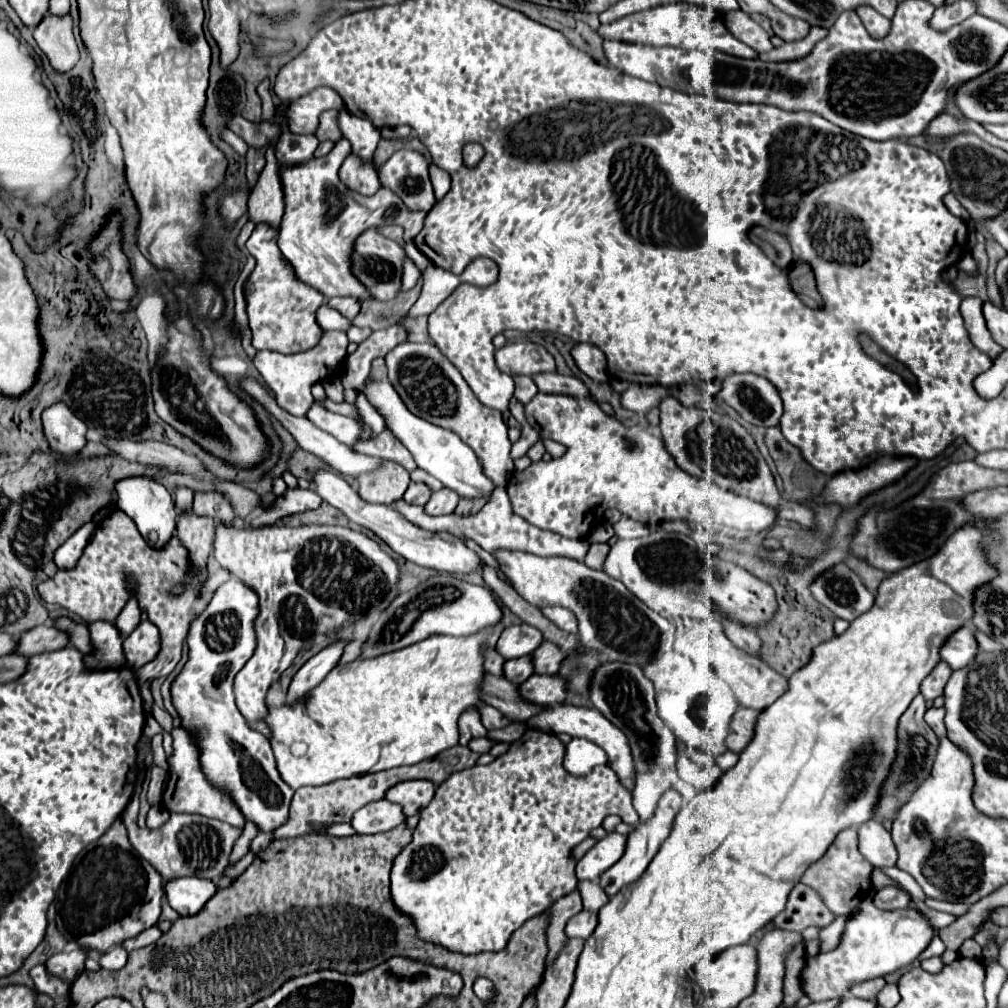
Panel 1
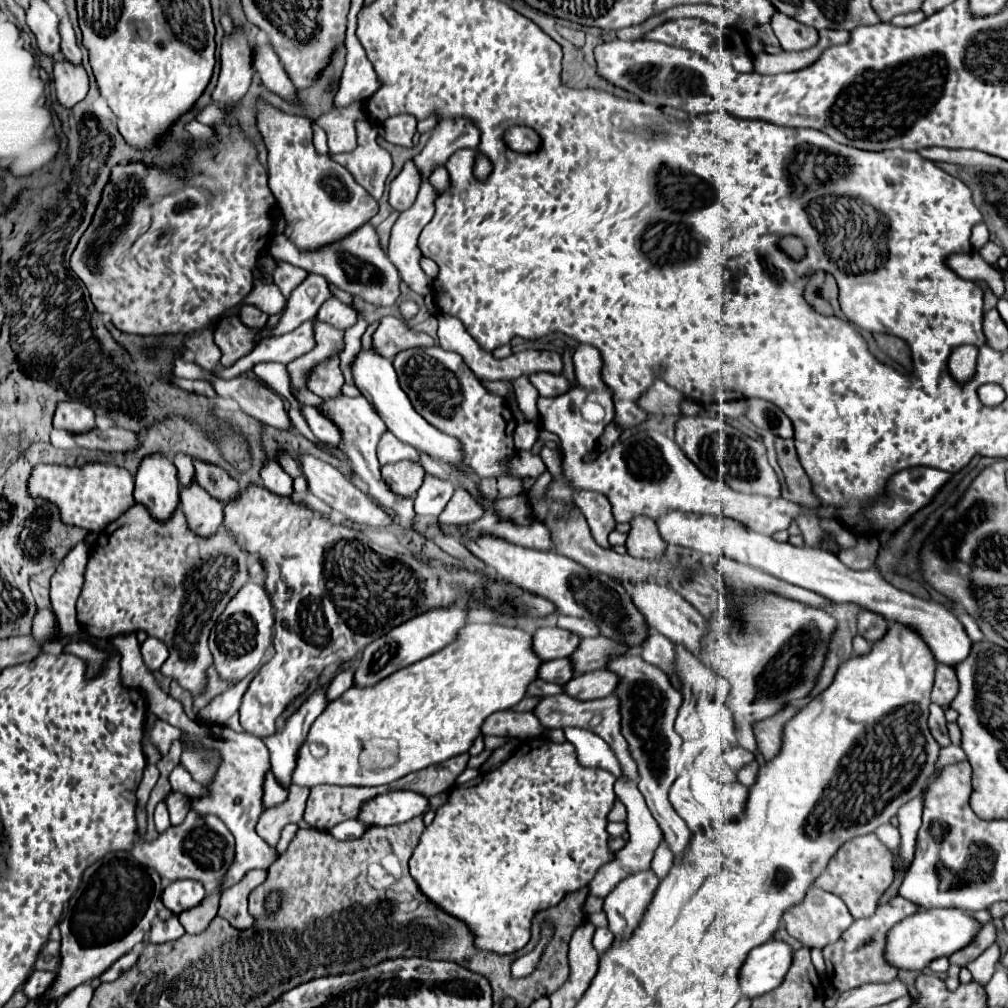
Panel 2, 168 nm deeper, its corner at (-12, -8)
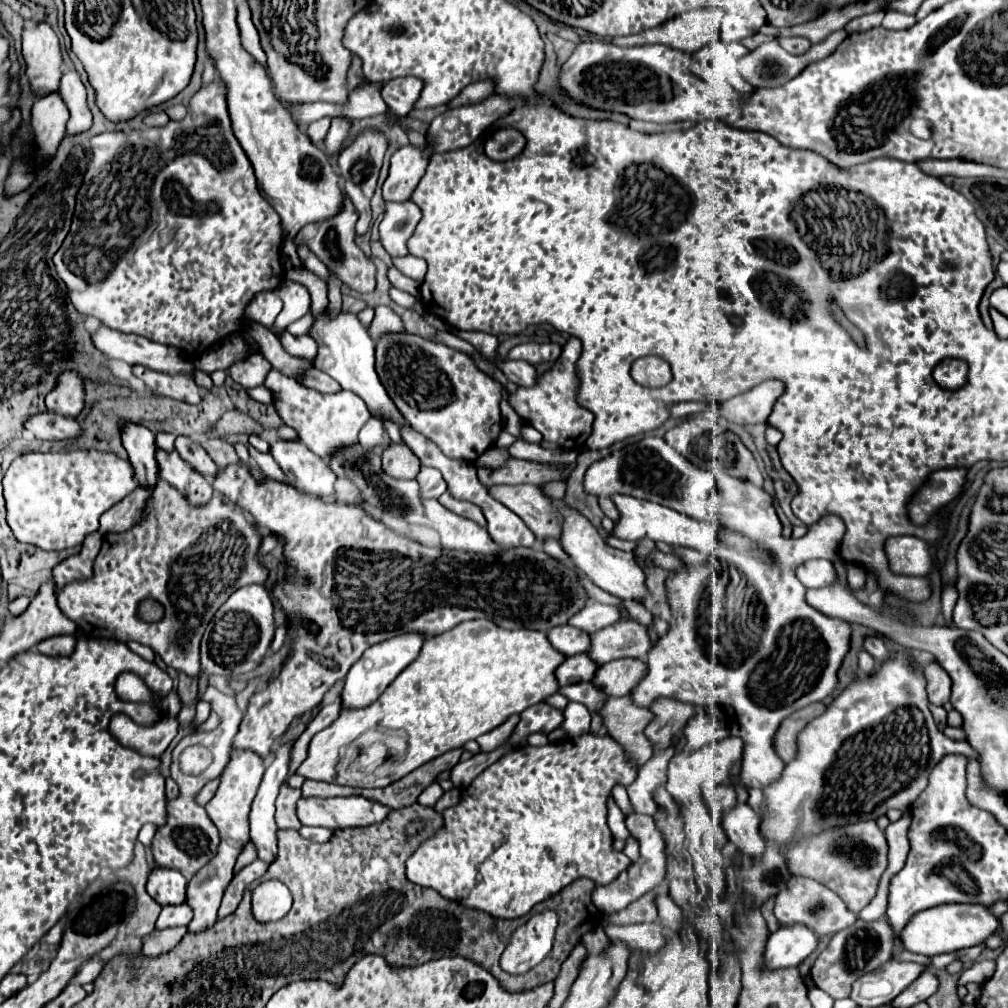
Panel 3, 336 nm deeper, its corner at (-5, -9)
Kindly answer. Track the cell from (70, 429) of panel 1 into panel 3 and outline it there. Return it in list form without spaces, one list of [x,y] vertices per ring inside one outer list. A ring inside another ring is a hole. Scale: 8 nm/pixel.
[[[66,374],[60,378],[60,386],[46,396],[48,412],[56,412],[68,418],[76,418],[84,408],[84,388],[76,374]]]

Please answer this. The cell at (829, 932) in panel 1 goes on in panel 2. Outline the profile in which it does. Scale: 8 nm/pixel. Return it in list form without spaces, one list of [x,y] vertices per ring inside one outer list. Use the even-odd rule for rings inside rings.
[[[895,897],[883,905],[877,907],[877,911],[871,917],[865,919],[857,919],[853,921],[853,925],[841,935],[839,941],[827,945],[823,949],[823,959],[827,965],[827,975],[833,983],[833,987],[843,993],[855,987],[861,987],[869,981],[891,981],[897,977],[897,969],[891,967],[887,963],[887,959],[883,957],[883,949],[885,949],[885,939],[887,939],[887,931],[897,925],[899,921],[903,921],[905,917],[913,915],[919,907],[915,907],[911,901],[903,899],[903,897]]]

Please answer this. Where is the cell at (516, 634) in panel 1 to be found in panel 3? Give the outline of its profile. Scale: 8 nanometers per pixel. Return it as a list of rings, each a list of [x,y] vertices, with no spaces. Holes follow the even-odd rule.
[[[564,624],[564,626],[556,626],[548,632],[548,642],[560,654],[574,656],[574,654],[582,654],[588,650],[590,636],[584,634],[582,630],[576,630],[574,626]]]

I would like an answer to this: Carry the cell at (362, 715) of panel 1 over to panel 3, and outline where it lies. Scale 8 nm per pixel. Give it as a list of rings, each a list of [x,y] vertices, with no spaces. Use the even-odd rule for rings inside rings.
[[[470,620],[454,626],[444,634],[436,634],[426,638],[420,656],[404,668],[396,680],[380,694],[376,702],[366,708],[342,708],[340,716],[322,732],[318,732],[308,744],[308,756],[298,766],[296,774],[308,780],[322,780],[322,782],[336,782],[338,772],[336,764],[340,760],[340,748],[356,740],[362,732],[370,728],[404,728],[410,740],[408,754],[402,762],[398,762],[396,770],[390,772],[390,782],[410,774],[418,766],[434,760],[436,756],[462,748],[468,740],[476,740],[478,736],[490,732],[492,728],[500,726],[510,714],[520,714],[532,704],[542,702],[546,696],[558,690],[558,682],[554,678],[554,670],[558,664],[564,662],[564,656],[556,652],[544,632],[536,630],[504,630],[488,620]]]

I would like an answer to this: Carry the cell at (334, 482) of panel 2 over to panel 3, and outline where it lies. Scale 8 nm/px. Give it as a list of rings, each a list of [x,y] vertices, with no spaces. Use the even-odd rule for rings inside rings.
[[[278,440],[270,446],[270,454],[286,472],[288,484],[298,488],[302,494],[334,500],[336,474],[320,456],[312,454],[306,444]]]

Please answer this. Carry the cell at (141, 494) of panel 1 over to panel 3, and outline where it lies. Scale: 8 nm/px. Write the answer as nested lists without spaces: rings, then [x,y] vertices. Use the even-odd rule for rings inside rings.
[[[128,424],[122,430],[122,444],[130,456],[138,486],[152,490],[158,482],[158,472],[160,472],[156,460],[158,448],[154,442],[154,434],[144,426]]]

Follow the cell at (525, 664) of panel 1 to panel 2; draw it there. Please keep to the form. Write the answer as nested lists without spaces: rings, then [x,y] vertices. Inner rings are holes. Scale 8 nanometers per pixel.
[[[553,659],[553,661],[545,661],[539,669],[539,677],[545,681],[553,681],[553,683],[567,683],[571,681],[571,677],[575,675],[573,671],[573,661],[571,659]]]

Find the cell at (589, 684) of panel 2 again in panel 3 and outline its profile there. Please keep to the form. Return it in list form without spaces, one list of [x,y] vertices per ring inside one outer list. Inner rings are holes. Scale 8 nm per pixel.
[[[632,658],[612,660],[608,664],[598,666],[592,684],[606,696],[626,696],[632,692],[634,686],[638,686],[644,672],[646,664],[640,660]]]

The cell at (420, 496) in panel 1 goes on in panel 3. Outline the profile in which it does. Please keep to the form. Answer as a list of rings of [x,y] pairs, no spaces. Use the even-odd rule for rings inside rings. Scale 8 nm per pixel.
[[[422,468],[416,476],[416,482],[420,484],[420,498],[438,500],[446,492],[446,482],[442,474],[436,468]]]

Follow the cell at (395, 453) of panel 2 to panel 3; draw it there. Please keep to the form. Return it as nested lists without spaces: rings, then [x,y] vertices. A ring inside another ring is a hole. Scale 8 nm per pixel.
[[[370,418],[366,422],[366,426],[360,430],[360,444],[366,448],[366,450],[376,450],[376,452],[382,452],[384,446],[388,448],[392,444],[392,440],[388,438],[388,432],[386,428],[382,426],[380,420],[376,418]]]

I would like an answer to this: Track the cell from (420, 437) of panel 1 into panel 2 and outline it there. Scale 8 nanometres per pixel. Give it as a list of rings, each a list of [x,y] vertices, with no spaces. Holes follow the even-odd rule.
[[[361,349],[355,357],[355,361],[351,363],[351,375],[353,375],[353,383],[355,387],[361,391],[361,395],[371,403],[371,407],[377,411],[377,415],[383,419],[383,423],[387,425],[387,429],[401,439],[407,445],[413,445],[417,451],[423,451],[439,461],[447,461],[449,465],[461,465],[463,459],[463,451],[457,439],[441,433],[439,429],[435,429],[433,425],[429,425],[409,403],[409,397],[405,395],[405,391],[399,387],[397,383],[397,373],[391,365],[391,361],[387,361],[383,355],[375,353],[375,349]]]

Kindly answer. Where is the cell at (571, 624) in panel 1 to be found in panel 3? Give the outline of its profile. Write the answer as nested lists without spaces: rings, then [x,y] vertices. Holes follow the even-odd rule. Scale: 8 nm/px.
[[[592,604],[582,608],[578,614],[574,614],[568,624],[572,624],[574,628],[580,628],[588,634],[598,632],[610,624],[616,624],[620,620],[620,612],[614,606],[606,606],[606,604]]]

